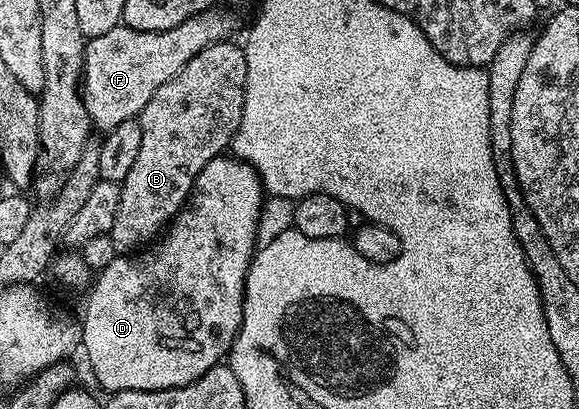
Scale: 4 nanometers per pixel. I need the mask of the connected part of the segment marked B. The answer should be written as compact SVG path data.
M223 41L208 45L208 49L200 49L200 53L196 53L192 61L188 61L188 65L184 65L184 69L172 77L172 81L160 85L160 89L152 93L152 101L144 105L137 118L140 125L140 153L132 169L128 169L128 177L124 177L120 184L120 205L116 209L116 221L112 221L109 233L119 252L130 253L157 240L167 224L185 207L200 169L204 169L208 161L217 159L229 148L236 129L240 129L247 77L245 50L239 44L237 47L234 41Z

